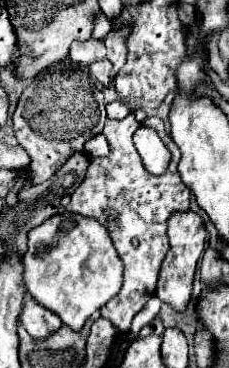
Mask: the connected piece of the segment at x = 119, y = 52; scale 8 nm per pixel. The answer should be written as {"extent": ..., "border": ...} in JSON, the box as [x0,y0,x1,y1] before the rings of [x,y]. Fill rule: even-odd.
{"extent":[105,24,131,76],"border":[[[123,24],[121,28],[113,28],[107,38],[105,38],[105,46],[107,46],[107,58],[113,62],[113,76],[119,72],[119,68],[125,64],[127,58],[127,44],[125,40],[129,38],[131,28],[129,24]]]}

